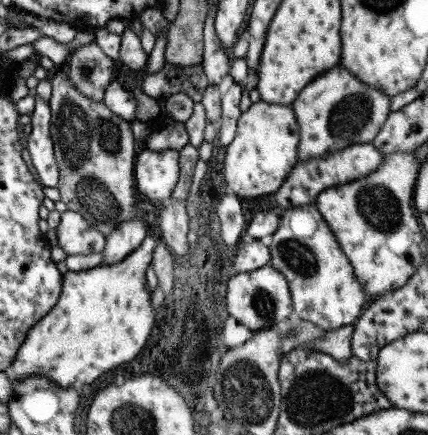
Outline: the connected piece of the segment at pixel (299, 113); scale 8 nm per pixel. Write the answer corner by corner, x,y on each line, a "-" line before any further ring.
334,66
308,82
308,86
304,86
290,104
299,133
297,161
324,158
329,151
342,150
356,143
371,143
391,111
390,99
381,90
363,84
340,66

